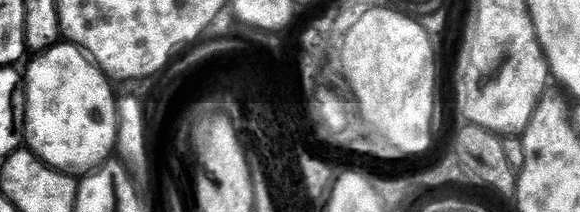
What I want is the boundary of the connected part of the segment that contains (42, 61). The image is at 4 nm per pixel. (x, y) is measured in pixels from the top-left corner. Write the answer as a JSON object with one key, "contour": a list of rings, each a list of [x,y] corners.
{"contour":[[[59,41],[54,47],[49,47],[48,50],[35,54],[35,59],[29,60],[30,68],[25,68],[24,71],[24,86],[26,88],[26,137],[25,142],[28,144],[29,150],[33,151],[38,158],[42,159],[50,167],[55,167],[57,171],[64,171],[67,173],[90,173],[95,169],[101,167],[115,154],[115,143],[117,141],[118,133],[118,99],[116,94],[110,86],[111,80],[107,77],[98,66],[95,65],[93,59],[82,51],[74,43],[69,41]]]}

